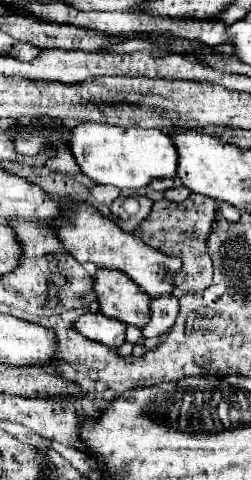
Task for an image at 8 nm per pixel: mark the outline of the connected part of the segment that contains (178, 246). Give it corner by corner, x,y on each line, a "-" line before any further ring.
190,194
188,200
176,204
176,202
156,202
152,206
150,218
142,222
142,230
138,230
138,236
144,240
144,244
162,250
164,254
182,258
184,266
178,272
178,290
176,296
188,294
188,292
202,292
212,284
212,260
208,254
208,236
214,230
214,216
220,210
220,202
212,198
202,198
198,194

